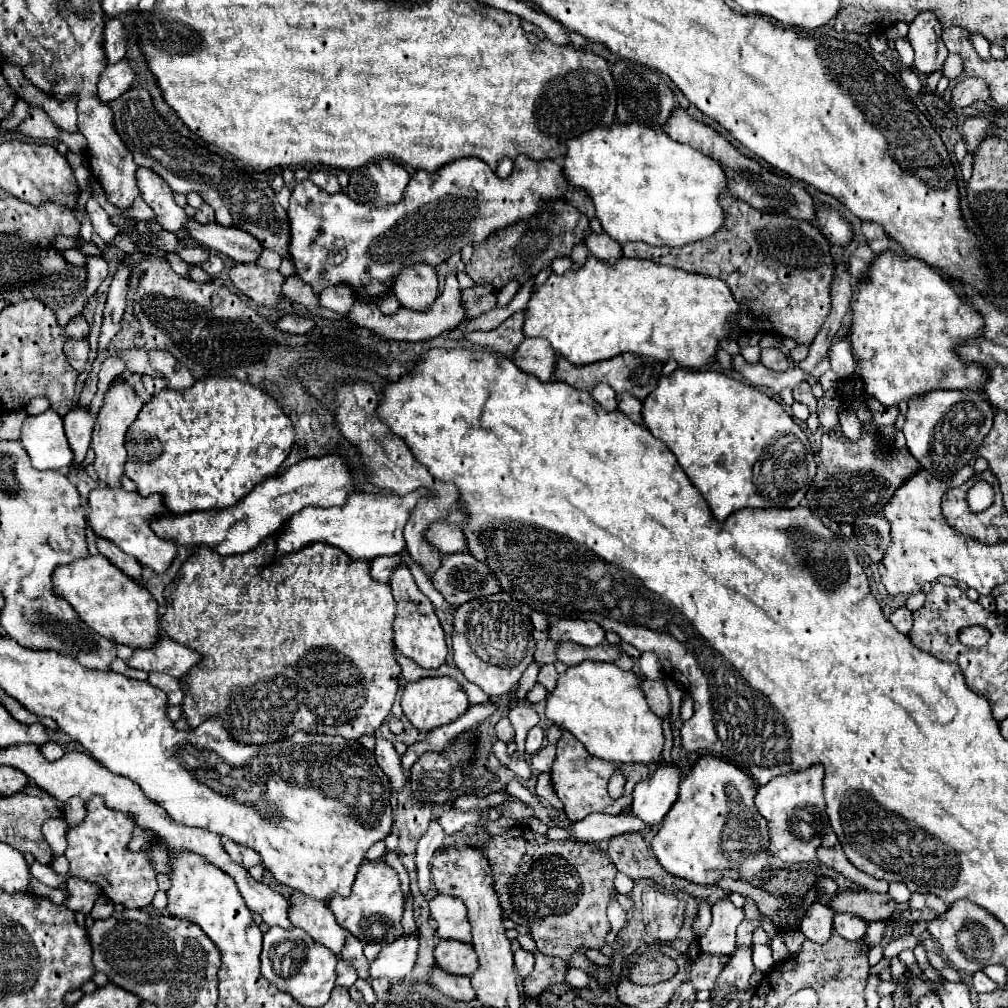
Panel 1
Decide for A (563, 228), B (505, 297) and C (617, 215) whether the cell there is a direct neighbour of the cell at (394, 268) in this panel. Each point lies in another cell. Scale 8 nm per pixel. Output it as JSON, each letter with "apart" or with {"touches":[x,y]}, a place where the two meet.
{"A":{"touches":[520,221]},"B":"apart","C":{"touches":[564,173]}}

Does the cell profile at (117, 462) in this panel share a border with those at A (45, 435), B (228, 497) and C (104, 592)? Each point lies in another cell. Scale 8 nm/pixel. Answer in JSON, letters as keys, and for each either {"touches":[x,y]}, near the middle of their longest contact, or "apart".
{"A":"apart","B":{"touches":[125,438]},"C":"apart"}

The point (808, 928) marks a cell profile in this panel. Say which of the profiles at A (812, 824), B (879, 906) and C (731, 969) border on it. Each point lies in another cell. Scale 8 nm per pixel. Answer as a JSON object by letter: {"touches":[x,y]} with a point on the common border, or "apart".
{"A":"apart","B":{"touches":[831,907]},"C":"apart"}

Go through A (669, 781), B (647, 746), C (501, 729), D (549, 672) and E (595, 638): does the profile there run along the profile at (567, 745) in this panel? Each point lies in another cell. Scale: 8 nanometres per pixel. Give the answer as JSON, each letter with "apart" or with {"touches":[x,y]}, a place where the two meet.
{"A":{"touches":[631,798]},"B":{"touches":[599,757]},"C":"apart","D":"apart","E":"apart"}

